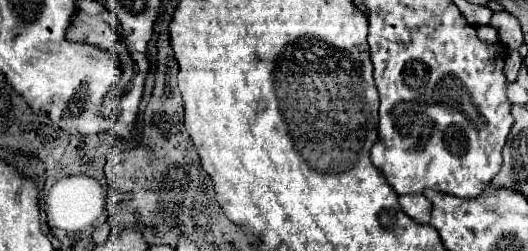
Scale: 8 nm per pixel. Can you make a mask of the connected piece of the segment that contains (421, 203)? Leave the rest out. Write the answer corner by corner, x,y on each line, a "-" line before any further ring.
406,194
406,196
400,196
398,202
410,218
414,218
420,224
428,224
432,206
424,194

